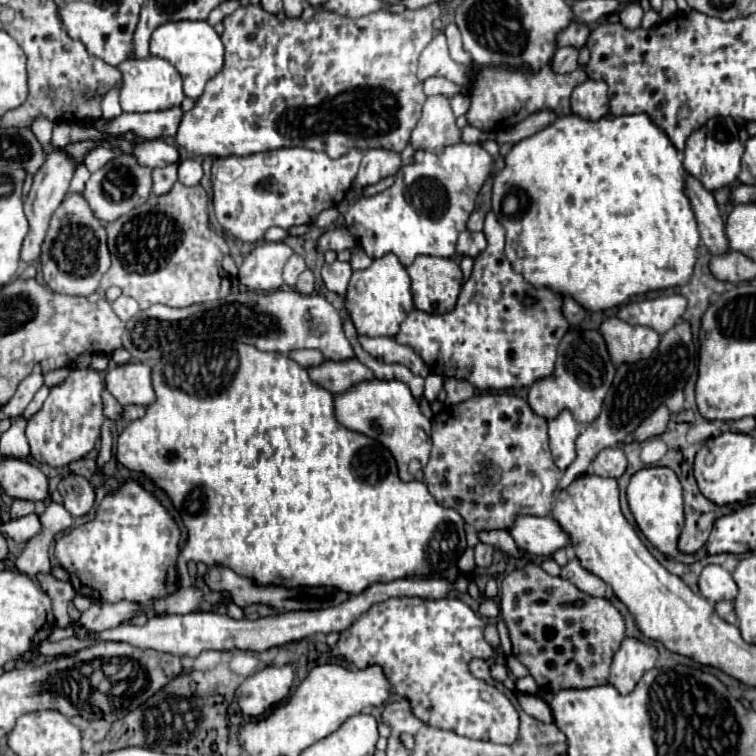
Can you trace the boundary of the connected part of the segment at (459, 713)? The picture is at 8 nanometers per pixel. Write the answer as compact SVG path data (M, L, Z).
M389 598L379 606L371 606L363 618L359 618L351 628L341 632L337 646L333 646L333 654L345 658L357 668L365 668L371 664L383 666L391 690L395 694L403 694L411 700L413 714L429 726L451 730L459 736L489 740L497 744L513 744L519 732L519 714L509 702L505 694L501 694L495 686L489 686L483 680L471 676L467 664L471 658L491 658L493 648L483 638L485 622L459 598L441 598L441 600L425 600L425 598Z

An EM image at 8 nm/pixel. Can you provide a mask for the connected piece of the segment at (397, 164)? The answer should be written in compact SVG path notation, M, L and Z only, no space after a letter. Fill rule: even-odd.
M367 150L363 156L363 162L359 166L359 172L355 176L353 188L361 192L363 188L377 184L389 174L395 174L401 168L401 158L397 152L391 150Z

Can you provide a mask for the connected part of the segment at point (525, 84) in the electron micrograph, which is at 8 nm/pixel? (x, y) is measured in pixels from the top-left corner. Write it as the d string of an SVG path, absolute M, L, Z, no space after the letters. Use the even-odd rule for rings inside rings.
M483 66L473 78L471 78L471 108L465 114L469 124L487 130L487 132L501 132L503 126L515 126L521 120L525 120L529 114L539 112L543 108L553 110L557 116L565 116L571 112L569 108L569 96L573 88L587 80L587 74L583 68L577 68L569 74L555 74L551 66L543 66L537 74L529 74L527 68L523 70L493 70L489 66Z

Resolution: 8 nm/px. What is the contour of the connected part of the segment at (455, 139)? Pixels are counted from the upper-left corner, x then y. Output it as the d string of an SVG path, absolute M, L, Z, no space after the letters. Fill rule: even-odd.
M429 96L423 106L423 116L411 134L415 150L439 152L461 142L461 128L455 124L455 114L445 96Z

